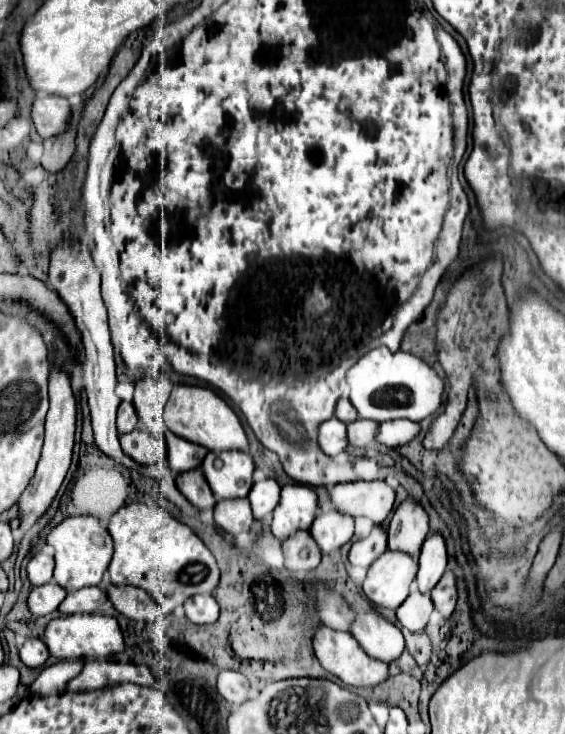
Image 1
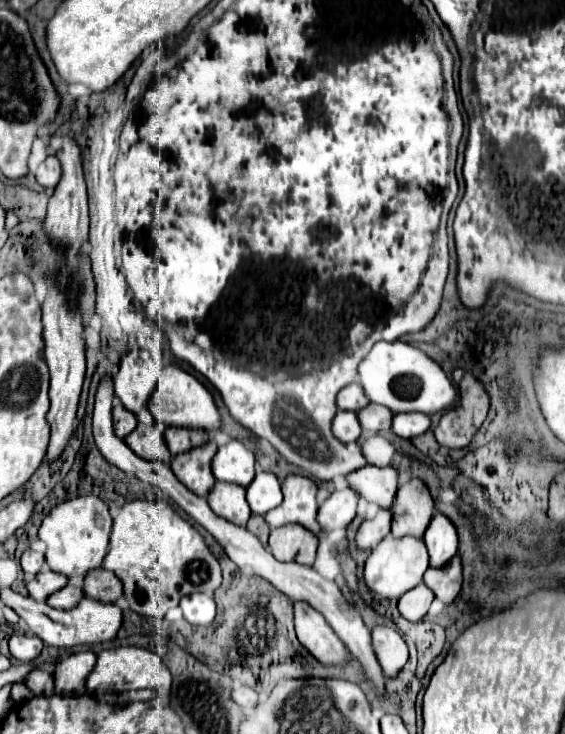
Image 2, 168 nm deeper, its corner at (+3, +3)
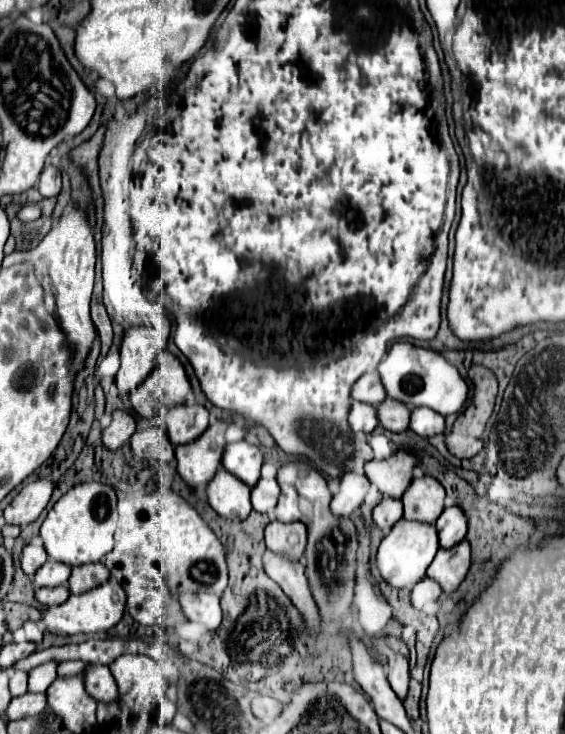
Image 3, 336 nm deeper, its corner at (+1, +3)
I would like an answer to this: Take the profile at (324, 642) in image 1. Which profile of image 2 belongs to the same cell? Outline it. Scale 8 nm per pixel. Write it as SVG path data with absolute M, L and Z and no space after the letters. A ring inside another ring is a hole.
M304 601L294 603L298 641L324 665L344 665L350 661L340 637L334 635L326 619Z

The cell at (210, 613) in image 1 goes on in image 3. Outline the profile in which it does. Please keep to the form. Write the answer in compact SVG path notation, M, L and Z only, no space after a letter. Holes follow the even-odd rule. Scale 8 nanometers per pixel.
M182 593L180 605L190 621L204 623L208 629L218 629L222 621L220 597L210 593Z

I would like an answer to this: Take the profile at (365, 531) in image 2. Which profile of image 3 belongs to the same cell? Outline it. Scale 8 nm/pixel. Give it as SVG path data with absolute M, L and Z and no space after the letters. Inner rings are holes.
M386 497L382 499L376 507L374 507L374 523L384 531L388 533L392 529L392 525L402 517L402 501L400 499L392 499L392 497Z

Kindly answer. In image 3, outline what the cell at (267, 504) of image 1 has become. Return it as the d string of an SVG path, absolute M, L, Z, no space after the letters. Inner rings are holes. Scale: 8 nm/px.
M260 479L258 485L252 489L252 507L258 513L266 513L270 519L274 519L274 507L278 503L280 487L276 479Z

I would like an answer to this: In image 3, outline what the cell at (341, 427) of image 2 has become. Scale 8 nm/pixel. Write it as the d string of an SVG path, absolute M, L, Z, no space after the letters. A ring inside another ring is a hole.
M354 401L352 403L352 411L350 411L350 427L352 431L360 433L372 433L378 427L378 415L376 415L376 407L374 405L366 405L362 401Z

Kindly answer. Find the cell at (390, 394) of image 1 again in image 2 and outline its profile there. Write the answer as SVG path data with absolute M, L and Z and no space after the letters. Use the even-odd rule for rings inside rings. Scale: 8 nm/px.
M402 341L376 343L358 365L358 383L362 385L370 403L384 405L392 409L392 413L420 411L430 415L450 407L456 397L456 389L442 371L442 367L418 347Z

